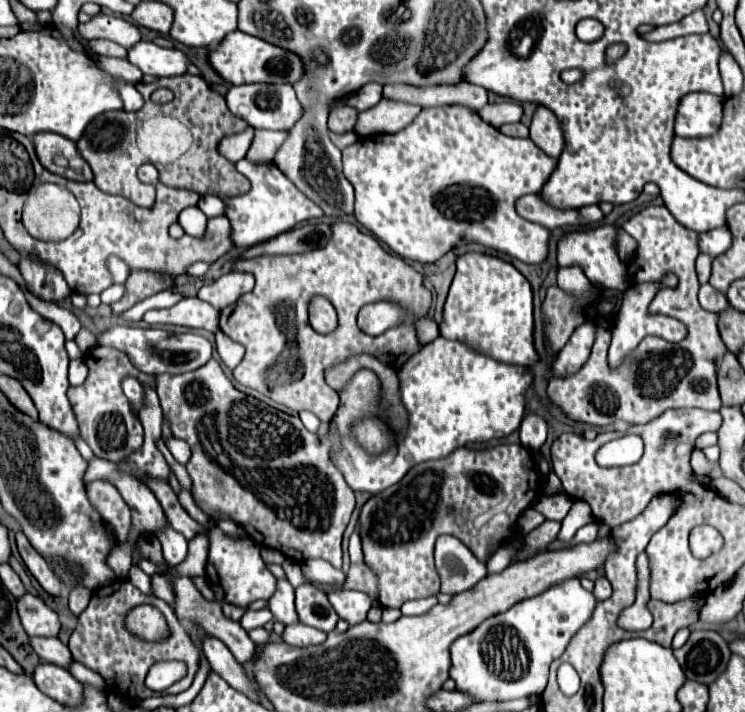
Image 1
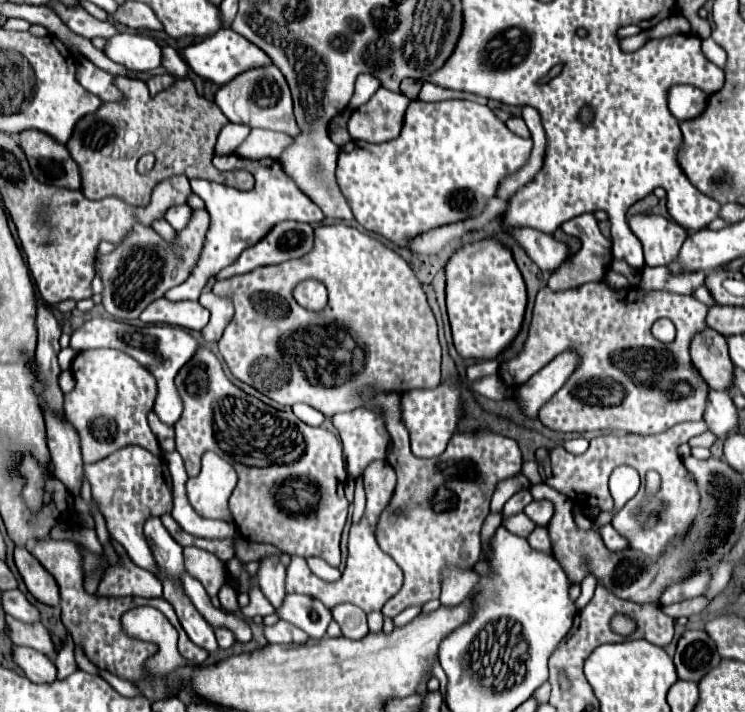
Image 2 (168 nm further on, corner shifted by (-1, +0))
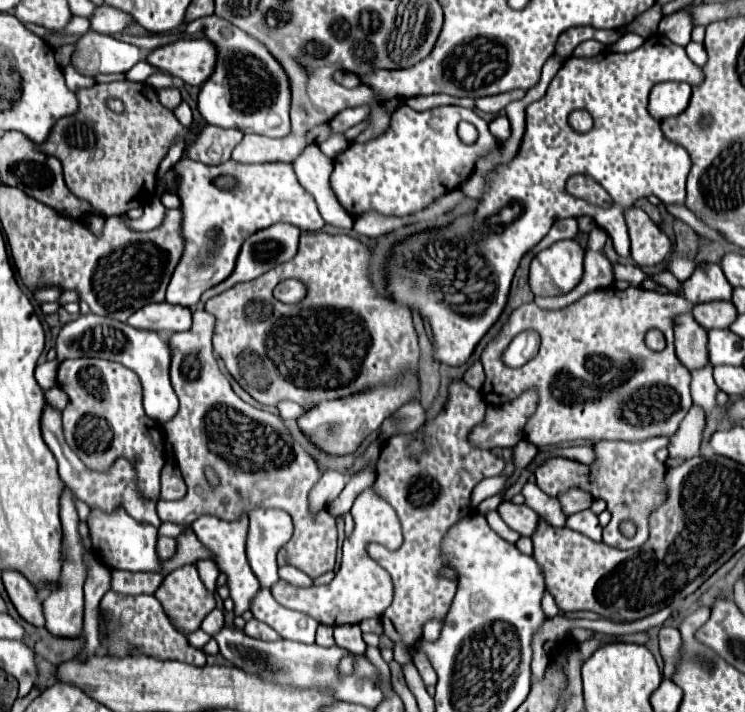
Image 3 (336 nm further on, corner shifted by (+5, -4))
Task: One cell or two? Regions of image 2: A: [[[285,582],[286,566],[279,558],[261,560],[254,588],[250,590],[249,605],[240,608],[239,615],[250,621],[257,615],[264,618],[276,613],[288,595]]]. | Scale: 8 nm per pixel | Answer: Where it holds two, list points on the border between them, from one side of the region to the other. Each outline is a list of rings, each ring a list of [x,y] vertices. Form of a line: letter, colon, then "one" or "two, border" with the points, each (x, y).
A: two, border (255, 582), (262, 594), (276, 609)

